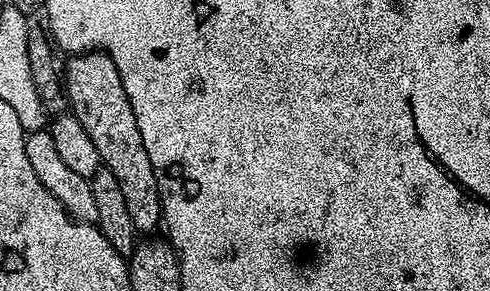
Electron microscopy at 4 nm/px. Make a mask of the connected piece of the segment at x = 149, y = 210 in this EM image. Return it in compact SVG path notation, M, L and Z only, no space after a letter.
M97 49L78 53L70 64L64 67L64 86L69 110L84 125L88 137L92 137L92 145L96 145L101 166L116 177L128 213L132 216L132 225L140 233L154 233L162 223L162 202L160 189L156 185L156 173L152 169L152 161L144 149L144 141L140 141L140 129L136 126L136 113L132 113L132 105L128 101L128 93L124 93L124 85L120 73L112 61L112 57Z

